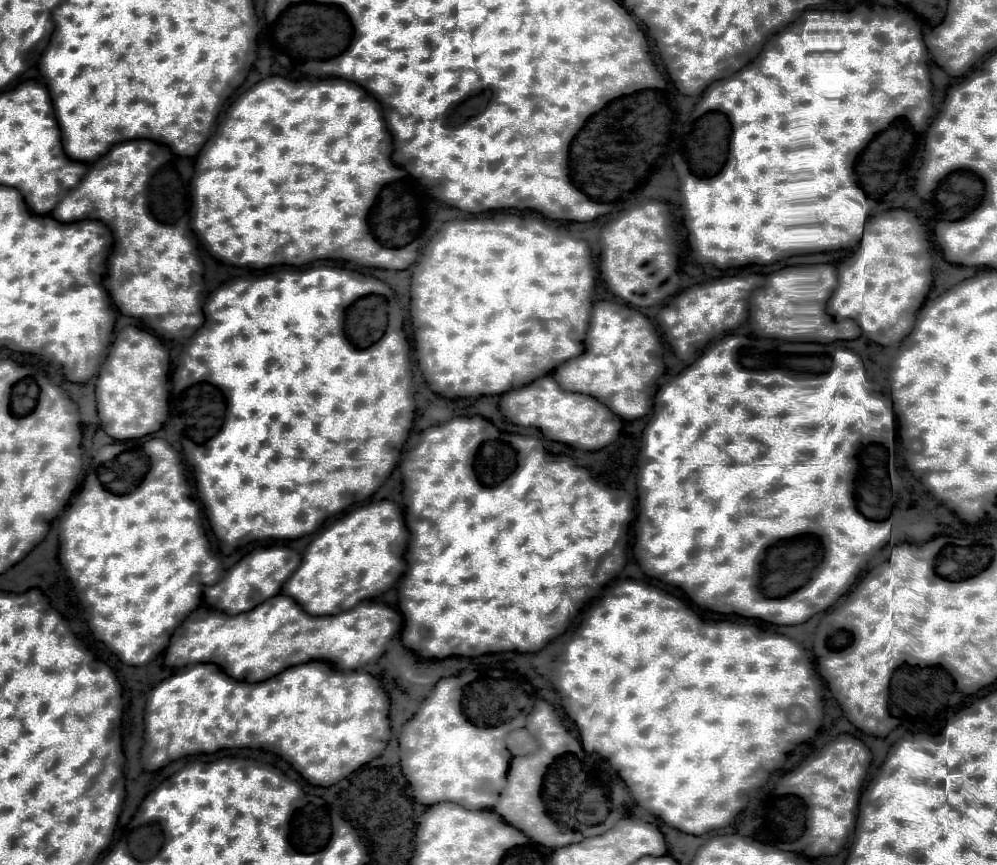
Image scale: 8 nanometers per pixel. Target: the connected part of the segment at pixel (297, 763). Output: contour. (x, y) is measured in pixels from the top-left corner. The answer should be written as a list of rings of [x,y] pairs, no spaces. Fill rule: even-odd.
[[[309,661],[303,665],[295,665],[285,669],[283,673],[279,673],[277,677],[271,677],[269,681],[261,681],[261,683],[247,683],[247,681],[233,681],[233,677],[229,677],[219,665],[213,663],[197,663],[191,667],[183,667],[181,671],[173,673],[171,677],[167,677],[165,681],[161,681],[156,686],[147,700],[144,715],[144,734],[145,744],[143,748],[143,765],[149,771],[161,769],[167,763],[181,759],[185,755],[193,755],[193,753],[215,753],[219,749],[235,749],[235,747],[263,747],[269,749],[281,757],[285,757],[311,785],[319,785],[319,787],[329,787],[335,785],[337,781],[345,779],[347,775],[351,775],[353,771],[357,771],[361,765],[369,763],[371,759],[379,757],[391,737],[391,725],[389,725],[389,707],[391,707],[391,699],[383,689],[383,679],[379,679],[377,675],[371,673],[363,673],[363,671],[337,671],[333,669],[327,661]]]

